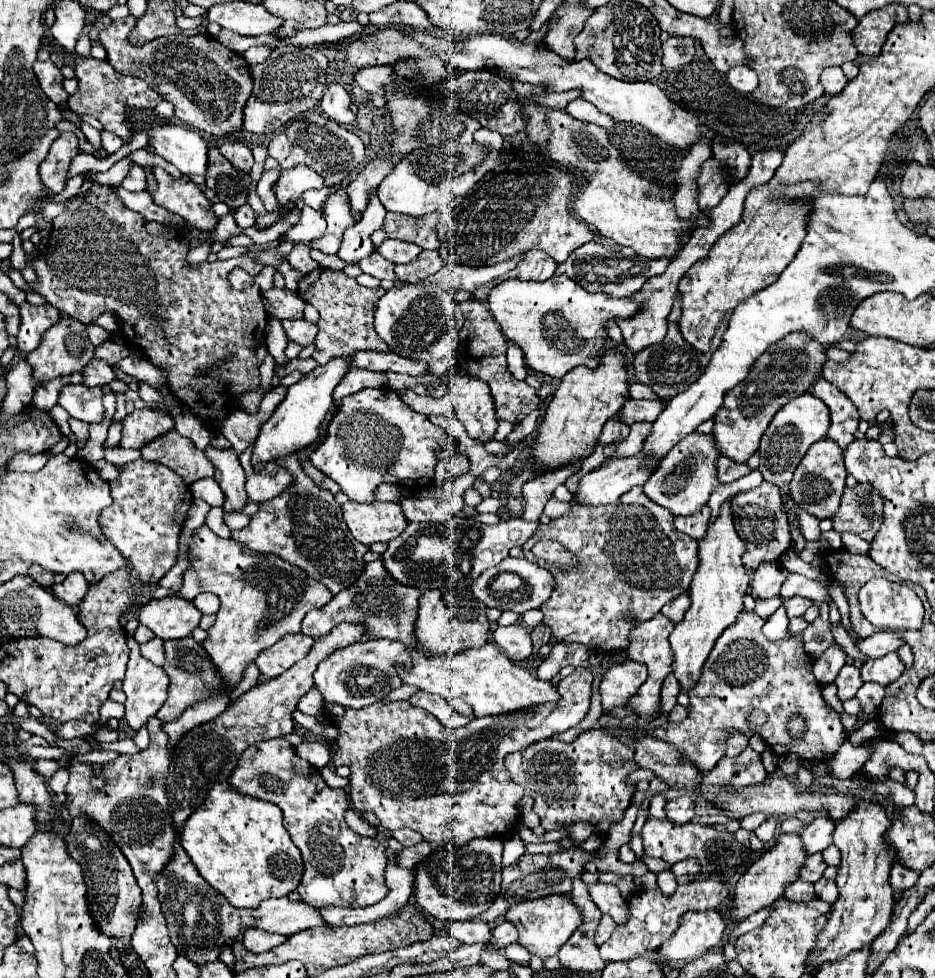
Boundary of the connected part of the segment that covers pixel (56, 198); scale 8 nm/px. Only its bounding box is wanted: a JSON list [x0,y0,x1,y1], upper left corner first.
[46,174,85,203]

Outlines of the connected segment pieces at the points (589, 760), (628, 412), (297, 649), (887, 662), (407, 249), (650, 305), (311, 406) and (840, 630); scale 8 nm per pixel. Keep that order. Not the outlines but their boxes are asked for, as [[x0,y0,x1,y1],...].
[[506,729,638,845],[620,399,664,425],[256,633,314,679],[860,653,904,685],[378,239,422,263],[616,259,692,353],[252,357,352,467],[830,623,862,661]]

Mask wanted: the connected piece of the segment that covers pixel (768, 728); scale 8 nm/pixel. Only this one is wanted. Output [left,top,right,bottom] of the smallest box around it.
[650,613,846,773]

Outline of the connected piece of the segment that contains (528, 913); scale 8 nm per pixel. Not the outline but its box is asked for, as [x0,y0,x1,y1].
[506,895,582,959]

